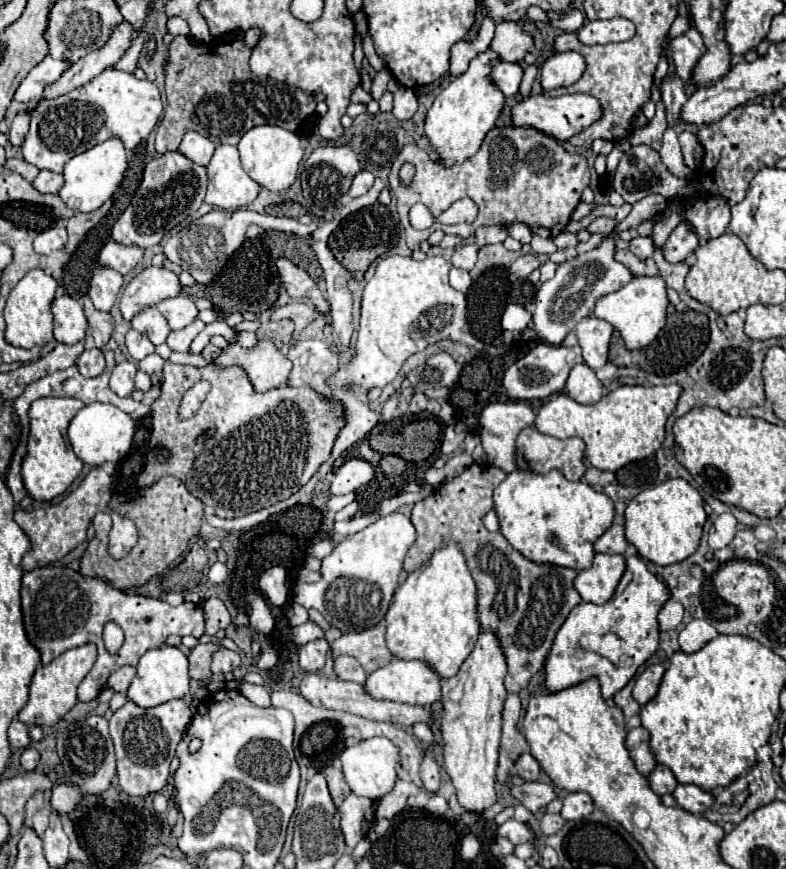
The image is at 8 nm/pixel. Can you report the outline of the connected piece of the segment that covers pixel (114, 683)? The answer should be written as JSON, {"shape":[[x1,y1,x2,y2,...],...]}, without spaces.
{"shape":[[122,666,122,668,118,668,118,670,108,678,108,688,112,688,114,692,120,692,120,694,126,696,126,690,128,690,134,674,136,674,136,668,134,668,134,666]]}

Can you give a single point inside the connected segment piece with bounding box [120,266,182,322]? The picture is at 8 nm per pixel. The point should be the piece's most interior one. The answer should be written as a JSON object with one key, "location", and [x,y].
{"location":[149,286]}

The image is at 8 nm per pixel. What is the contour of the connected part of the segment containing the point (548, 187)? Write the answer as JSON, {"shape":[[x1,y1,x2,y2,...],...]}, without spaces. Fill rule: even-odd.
{"shape":[[494,126,486,134,480,150,464,164,444,168,432,162,424,150,418,150,418,146,404,146,402,154,398,154,390,170,390,190,396,196,400,222,406,230,406,244,410,250,416,250,420,242,424,242,428,234,434,230,470,238,474,230,480,226,512,226,518,222,526,224,534,234,542,238,554,238,568,224,576,204,580,202,580,194,588,184,590,174,584,156,566,152,556,138,546,136,540,130,516,126],[402,164,412,164,416,168,416,174,408,186,404,186,398,176],[558,174,578,174,578,176,558,176],[464,196,472,198,480,208,480,214,472,224,454,224,454,226,434,224,428,230,414,230,410,226,408,212,416,202,422,202,434,216,438,216,444,210,448,210,452,202]]}

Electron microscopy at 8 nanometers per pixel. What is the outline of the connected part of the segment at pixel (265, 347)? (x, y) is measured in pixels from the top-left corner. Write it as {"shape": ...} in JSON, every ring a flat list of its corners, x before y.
{"shape":[[260,340,254,348,240,348,238,344,232,344,224,348,212,364,216,368,240,366,248,374,256,392,266,392,286,384,290,374,290,360,280,354,272,340]]}

